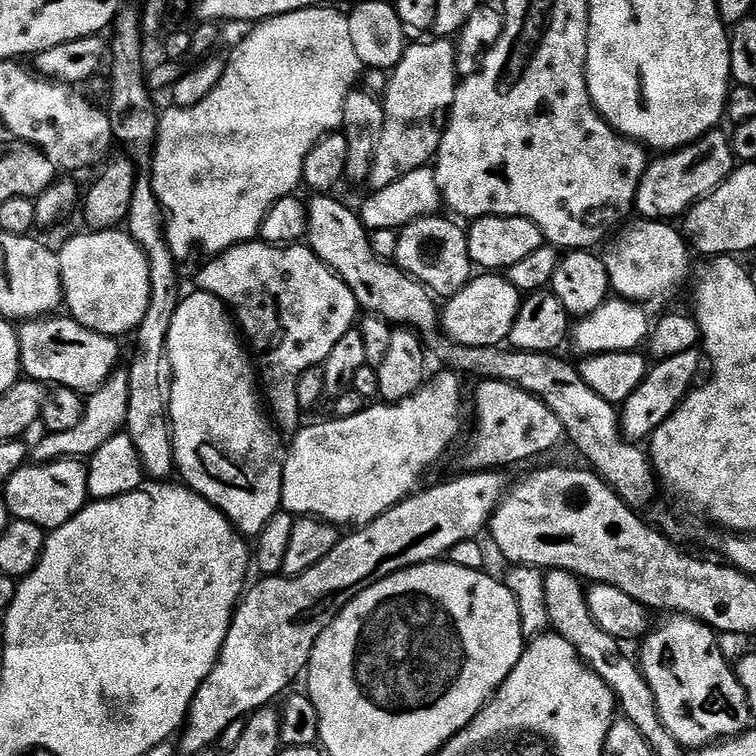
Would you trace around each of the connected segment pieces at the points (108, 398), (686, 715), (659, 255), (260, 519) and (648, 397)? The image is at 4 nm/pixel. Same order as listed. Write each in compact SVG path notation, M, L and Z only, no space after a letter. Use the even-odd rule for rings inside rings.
M117 370L109 376L108 381L87 397L84 413L74 426L74 430L48 432L30 448L30 456L35 463L49 464L52 460L67 460L69 458L90 458L110 438L121 435L126 428L126 410L128 409L128 374Z
M672 614L667 619L643 637L638 655L638 667L654 694L666 730L688 750L706 748L749 731L754 714L735 667L730 660L728 664L716 641L716 629L691 616Z
M636 218L629 228L621 227L615 233L617 236L607 241L608 249L602 252L602 259L611 291L617 297L645 302L668 296L679 286L680 279L688 272L690 248L685 237L672 227L671 223L662 220Z
M192 290L181 299L168 335L168 367L172 369L168 415L172 422L175 467L184 475L183 483L213 504L241 536L255 538L282 508L286 444L280 441L281 433L262 407L258 376L237 332L228 307L214 294Z
M693 350L674 354L672 358L653 363L649 367L646 379L638 386L638 390L634 390L634 394L630 394L630 398L624 401L618 412L620 430L625 440L629 442L647 441L652 432L658 430L662 422L666 422L666 418L676 413L676 407L697 383L696 375L700 372L700 360L702 364L701 353Z

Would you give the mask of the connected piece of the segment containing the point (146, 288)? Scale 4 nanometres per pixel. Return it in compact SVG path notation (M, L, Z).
M116 228L103 230L84 230L81 236L72 236L61 248L60 278L64 287L64 304L69 308L71 319L82 326L94 330L103 336L120 338L123 332L135 333L142 318L146 318L146 310L150 306L150 270L144 251L134 242L127 231Z

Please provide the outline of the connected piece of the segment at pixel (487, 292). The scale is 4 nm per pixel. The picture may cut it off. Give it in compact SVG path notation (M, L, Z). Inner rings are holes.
M476 274L461 292L447 297L442 308L442 332L454 344L471 348L494 348L507 341L520 309L522 294L500 274Z

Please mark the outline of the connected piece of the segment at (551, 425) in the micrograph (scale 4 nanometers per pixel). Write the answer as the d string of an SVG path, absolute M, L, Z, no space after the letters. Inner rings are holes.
M484 380L476 388L476 433L468 448L469 469L500 470L503 464L532 460L550 451L563 436L562 422L537 396L504 380Z

